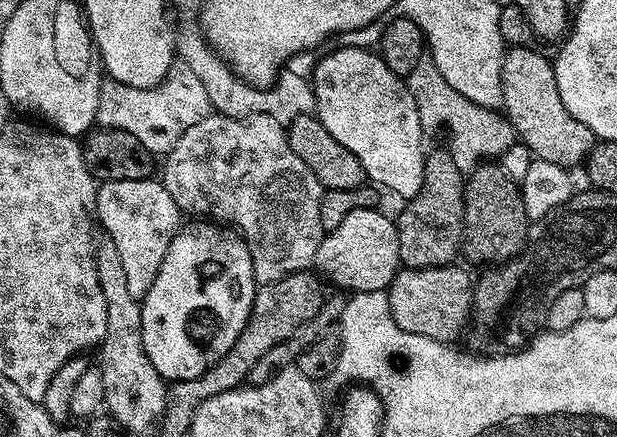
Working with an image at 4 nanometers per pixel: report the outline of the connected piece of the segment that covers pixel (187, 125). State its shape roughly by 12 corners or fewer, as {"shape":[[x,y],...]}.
{"shape":[[181,59],[156,86],[103,78],[96,123],[165,157],[211,113]]}

